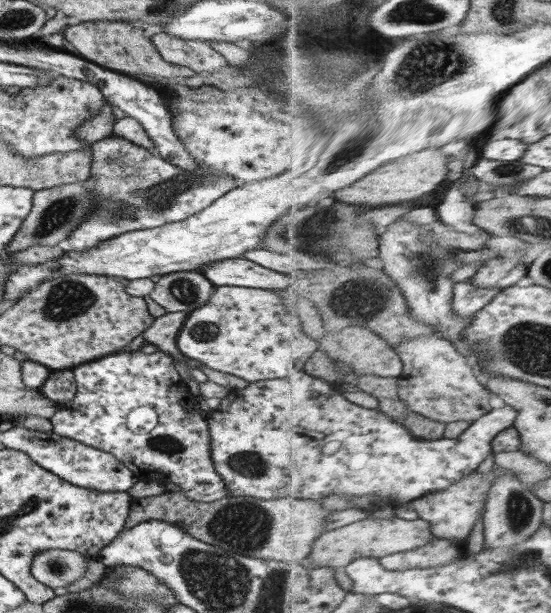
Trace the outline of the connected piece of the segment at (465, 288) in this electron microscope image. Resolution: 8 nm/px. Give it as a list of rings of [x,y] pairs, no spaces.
[[[470,279],[455,285],[452,299],[452,310],[459,318],[475,317],[479,310],[501,292],[503,288],[479,288]]]

